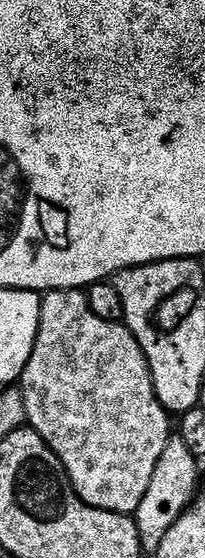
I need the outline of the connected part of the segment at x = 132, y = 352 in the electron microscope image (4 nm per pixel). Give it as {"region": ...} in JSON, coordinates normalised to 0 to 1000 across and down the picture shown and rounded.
{"region":[[[293,516],[263,523],[215,525],[200,530],[190,591],[171,606],[171,620],[151,627],[151,642],[132,649],[132,656],[102,665],[93,701],[112,713],[137,765],[166,767],[190,778],[190,785],[210,785],[210,792],[229,792],[244,806],[298,823],[317,848],[337,853],[337,862],[351,864],[385,892],[405,900],[424,900],[424,907],[463,907],[483,914],[541,914],[615,921],[663,919],[678,900],[698,900],[698,892],[717,885],[717,871],[737,866],[737,849],[756,849],[756,828],[776,828],[795,805],[815,801],[834,780],[834,769],[824,769],[834,746],[805,737],[756,706],[727,651],[659,606],[659,599],[639,599],[629,586],[600,577],[517,577],[507,570],[478,570],[468,563],[444,563],[434,532],[400,518]]]}

